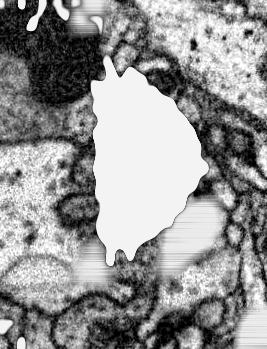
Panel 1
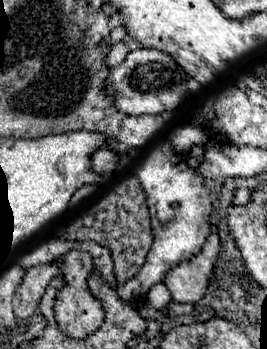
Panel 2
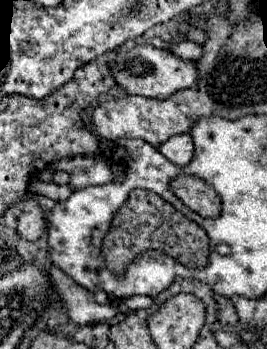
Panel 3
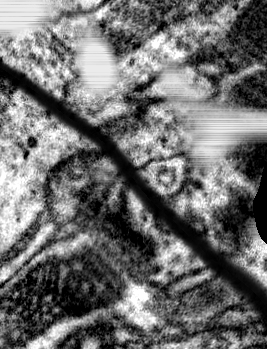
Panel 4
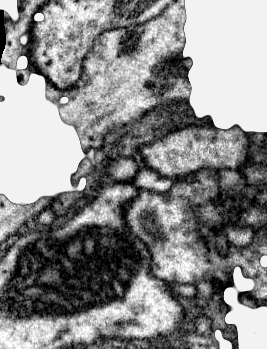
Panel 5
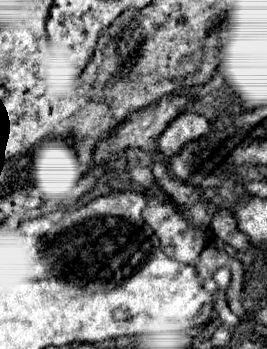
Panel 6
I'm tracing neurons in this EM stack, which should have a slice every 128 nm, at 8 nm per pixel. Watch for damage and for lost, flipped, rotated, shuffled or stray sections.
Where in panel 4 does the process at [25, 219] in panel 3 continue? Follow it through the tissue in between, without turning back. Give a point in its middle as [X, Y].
[73, 179]

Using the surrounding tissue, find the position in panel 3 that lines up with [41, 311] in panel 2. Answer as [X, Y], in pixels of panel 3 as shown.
[212, 326]

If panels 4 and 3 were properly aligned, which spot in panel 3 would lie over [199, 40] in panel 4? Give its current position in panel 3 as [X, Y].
[204, 29]

